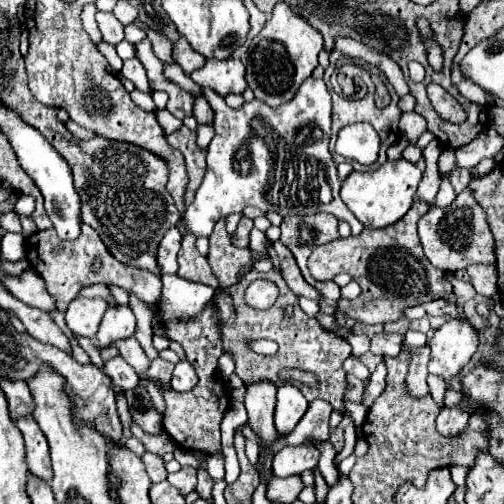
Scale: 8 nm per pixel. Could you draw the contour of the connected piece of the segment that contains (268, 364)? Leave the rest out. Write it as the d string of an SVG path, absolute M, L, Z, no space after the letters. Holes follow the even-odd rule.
M275 270L267 272L265 276L273 276L271 280L277 284L279 288L279 296L275 300L275 304L267 310L255 310L251 308L249 304L245 304L245 288L261 278L263 274L259 272L249 272L239 284L233 284L229 288L225 288L221 292L219 298L215 298L215 306L219 308L219 314L221 314L221 332L231 332L231 342L243 342L245 340L251 340L251 338L271 338L279 344L279 350L273 354L273 356L259 356L255 354L255 360L257 364L261 366L263 370L263 378L267 380L273 380L273 384L281 384L285 382L283 378L279 378L279 372L283 368L301 368L305 372L313 372L317 376L317 382L319 386L317 388L309 388L309 386L303 386L299 384L303 396L311 402L315 398L321 398L321 400L327 400L335 410L341 410L345 412L345 406L343 406L343 394L345 394L345 388L347 388L347 382L345 382L345 368L343 368L343 362L351 356L351 346L341 338L341 336L331 336L325 328L321 328L321 324L307 316L299 304L297 304L297 298L295 294L287 288L285 280L281 274L277 274ZM287 304L295 304L295 312L291 318L285 318L283 316L283 308Z

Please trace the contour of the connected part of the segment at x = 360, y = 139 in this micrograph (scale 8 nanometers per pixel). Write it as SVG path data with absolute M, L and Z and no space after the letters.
M351 124L351 126L345 126L339 130L335 150L337 150L337 154L341 154L349 160L371 166L377 162L379 136L370 124Z

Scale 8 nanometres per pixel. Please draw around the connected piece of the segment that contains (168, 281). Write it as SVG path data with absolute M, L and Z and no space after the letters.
M163 274L159 298L162 321L188 320L197 317L203 304L213 298L213 288L189 282L177 274Z

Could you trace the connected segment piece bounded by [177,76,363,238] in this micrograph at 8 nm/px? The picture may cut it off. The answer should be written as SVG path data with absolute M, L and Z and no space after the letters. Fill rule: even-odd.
M313 76L307 78L295 98L287 104L281 104L279 108L269 108L267 104L253 100L249 104L243 104L241 108L229 108L223 98L219 98L217 92L211 92L209 88L203 90L207 102L211 104L215 112L215 136L209 144L207 152L207 170L203 184L197 188L193 204L187 208L183 222L179 222L179 232L193 232L199 236L211 236L213 226L219 222L219 218L225 218L233 212L241 212L245 206L261 208L263 212L277 212L281 216L307 216L311 212L329 212L339 220L345 220L353 234L357 236L363 226L359 220L349 212L349 208L343 204L339 190L341 180L337 176L337 166L329 152L329 138L331 138L331 96L327 92L327 86L323 80L315 80ZM321 182L327 182L333 190L331 204L319 202L319 186Z

